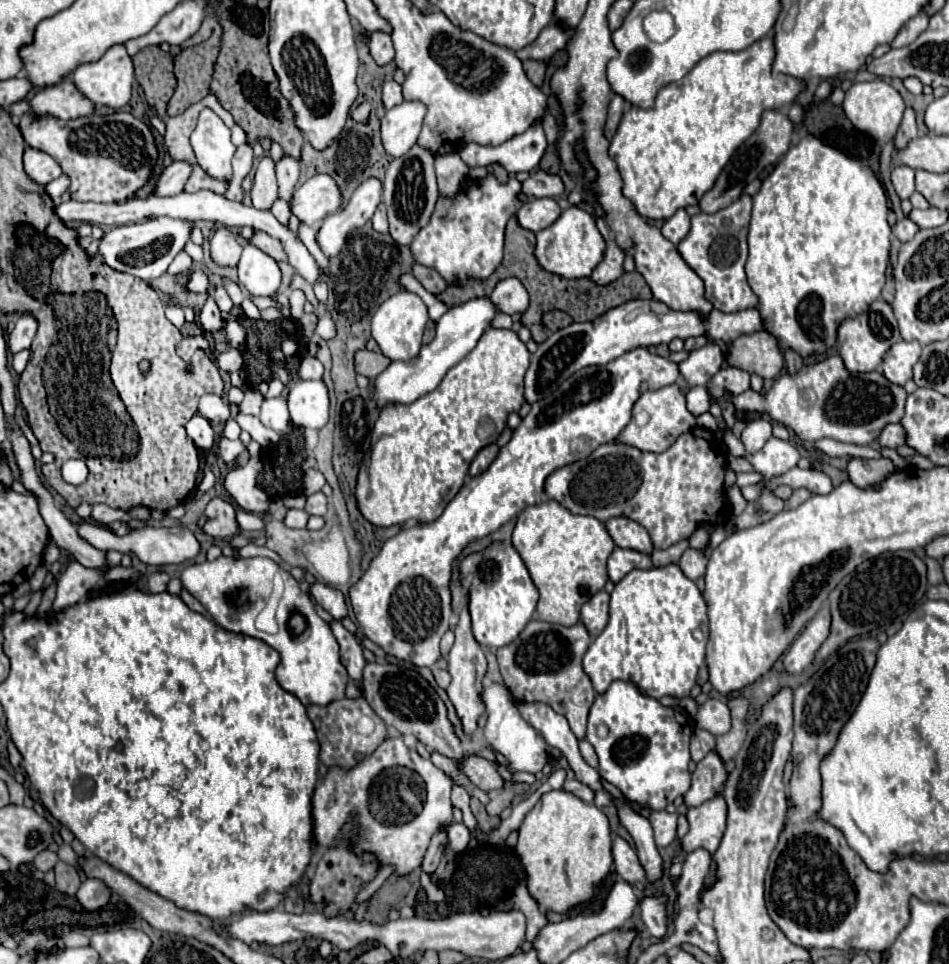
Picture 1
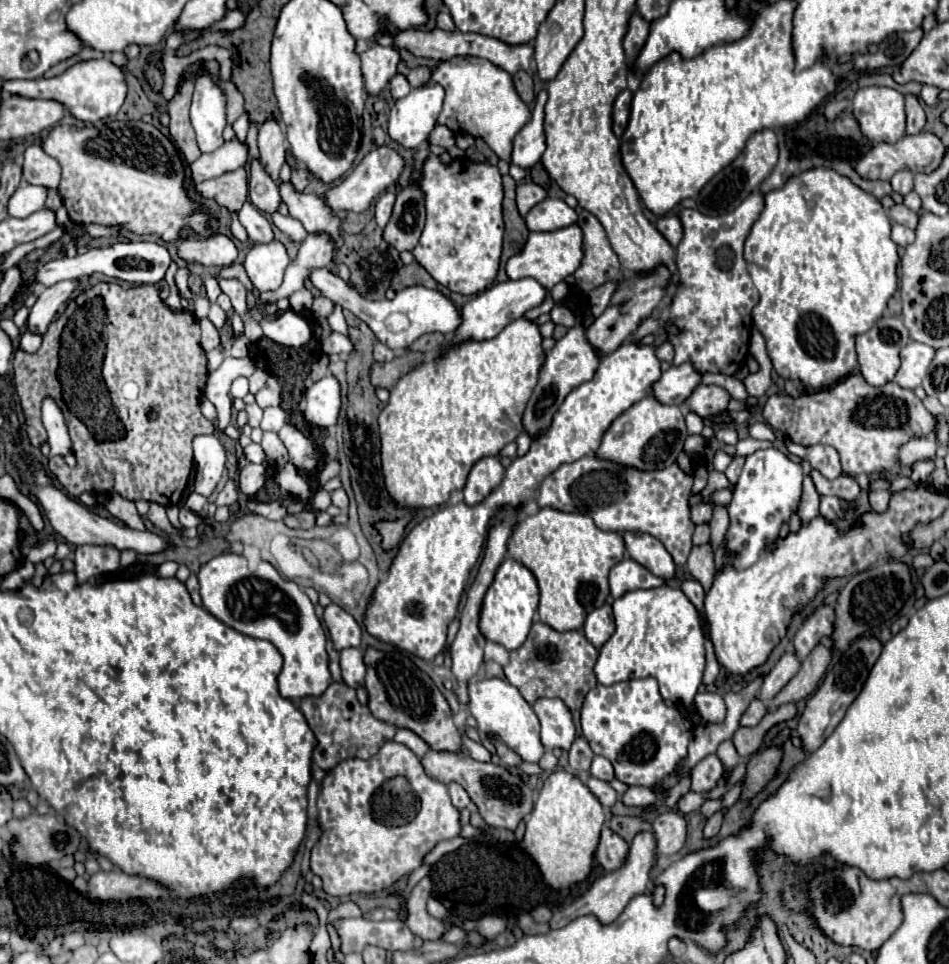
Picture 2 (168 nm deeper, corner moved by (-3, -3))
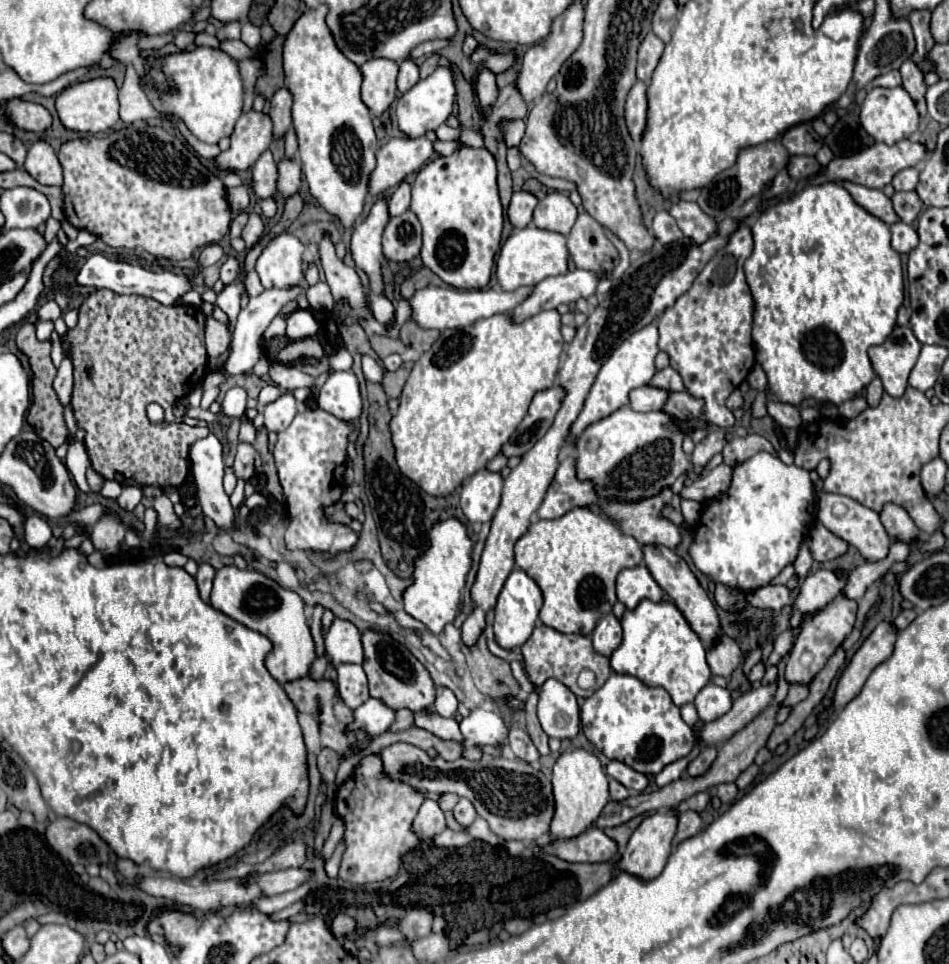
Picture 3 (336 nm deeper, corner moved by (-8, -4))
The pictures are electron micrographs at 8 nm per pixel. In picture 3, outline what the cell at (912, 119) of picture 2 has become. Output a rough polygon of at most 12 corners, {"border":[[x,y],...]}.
{"border":[[914,64],[900,66],[904,90],[914,100],[920,118],[926,116],[926,84]]}

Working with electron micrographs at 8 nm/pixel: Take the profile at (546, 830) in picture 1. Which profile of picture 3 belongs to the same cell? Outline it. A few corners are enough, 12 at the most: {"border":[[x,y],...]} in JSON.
{"border":[[586,750],[552,774],[550,838],[576,838],[602,812],[608,778]]}

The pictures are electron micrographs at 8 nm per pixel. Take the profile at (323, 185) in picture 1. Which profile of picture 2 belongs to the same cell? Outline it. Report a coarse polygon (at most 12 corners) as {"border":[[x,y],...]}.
{"border":[[381,145],[325,193],[335,213],[365,211],[405,169]]}

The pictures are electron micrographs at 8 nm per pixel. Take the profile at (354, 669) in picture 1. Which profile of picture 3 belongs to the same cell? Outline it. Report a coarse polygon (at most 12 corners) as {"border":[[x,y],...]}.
{"border":[[360,664],[338,666],[338,692],[350,708],[370,698]]}

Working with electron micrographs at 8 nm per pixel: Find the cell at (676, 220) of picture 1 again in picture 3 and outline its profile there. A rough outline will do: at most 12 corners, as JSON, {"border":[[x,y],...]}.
{"border":[[666,210],[654,216],[652,232],[662,244],[682,238]]}

